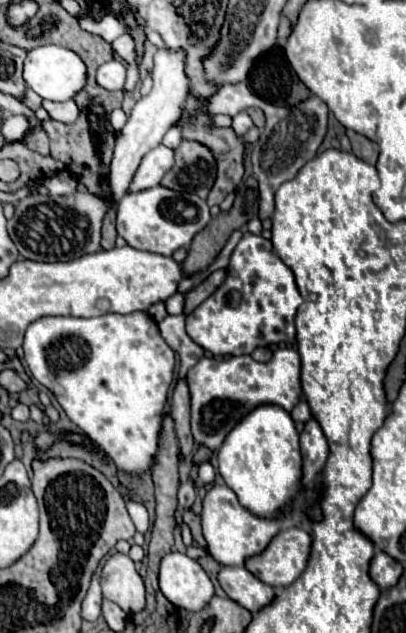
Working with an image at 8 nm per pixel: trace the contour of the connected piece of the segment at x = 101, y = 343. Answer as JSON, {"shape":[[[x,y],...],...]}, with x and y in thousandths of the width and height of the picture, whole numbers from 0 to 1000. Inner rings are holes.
{"shape":[[[266,494],[261,501],[222,501],[222,504],[202,504],[202,501],[103,501],[94,507],[84,507],[59,529],[59,567],[64,577],[79,589],[79,596],[89,602],[99,602],[118,618],[133,621],[138,633],[148,637],[148,643],[163,649],[163,656],[232,697],[241,700],[266,722],[276,722],[276,728],[286,731],[286,738],[305,747],[315,747],[320,754],[350,757],[360,747],[374,744],[374,738],[384,735],[384,716],[394,709],[394,684],[399,684],[399,652],[404,652],[404,640],[409,640],[409,627],[414,627],[414,615],[419,605],[429,599],[429,555],[419,551],[419,545],[409,545],[409,539],[399,536],[399,529],[389,526],[389,513],[384,507],[365,498],[365,494],[320,494],[320,498],[276,498]]]}

